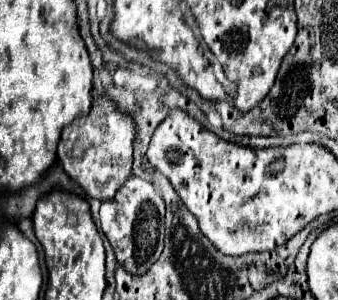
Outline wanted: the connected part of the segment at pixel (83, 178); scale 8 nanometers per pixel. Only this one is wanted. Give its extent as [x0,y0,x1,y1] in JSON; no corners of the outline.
[57,94,135,200]

